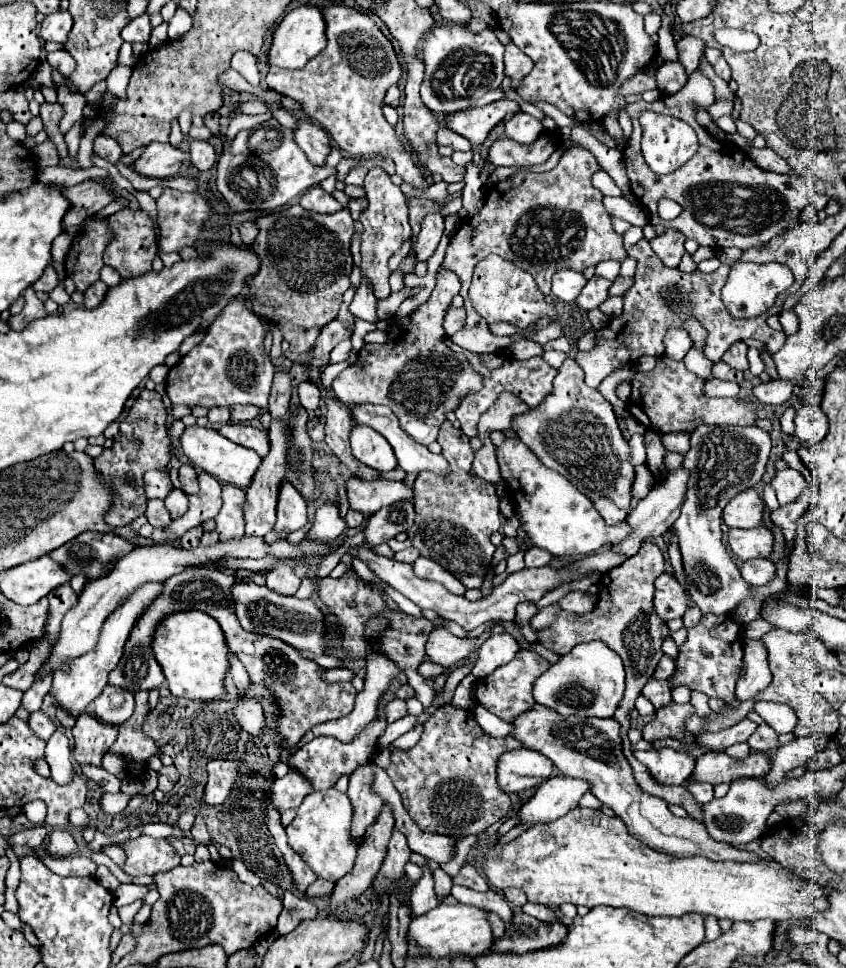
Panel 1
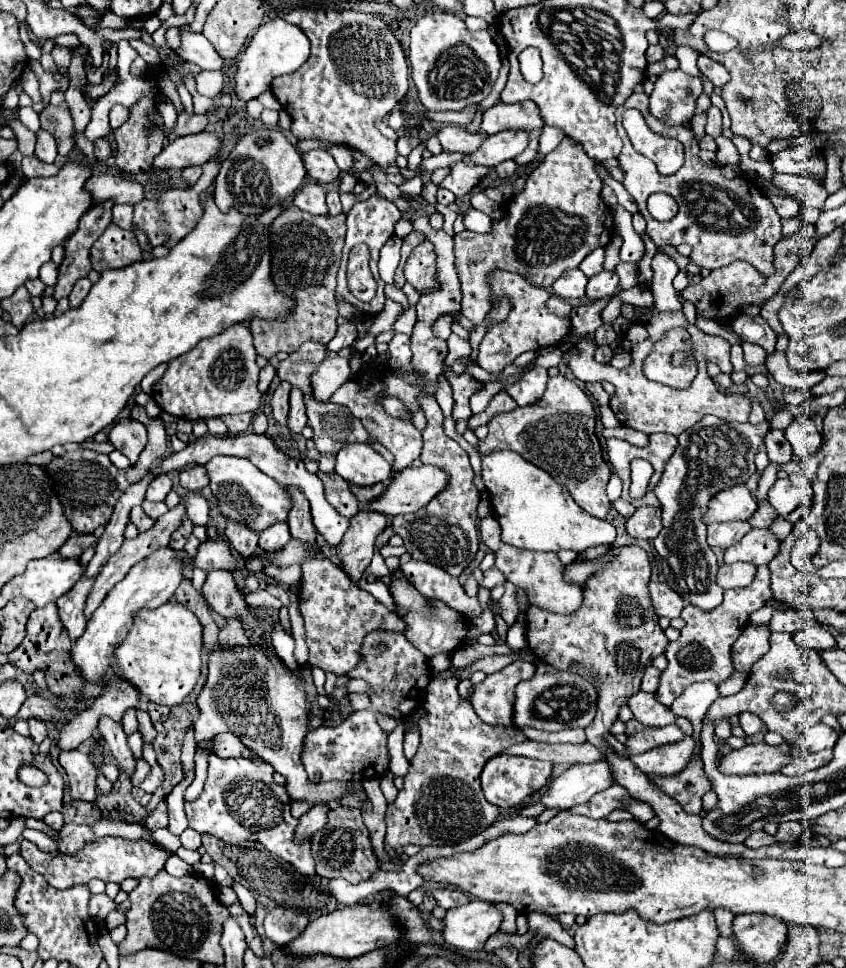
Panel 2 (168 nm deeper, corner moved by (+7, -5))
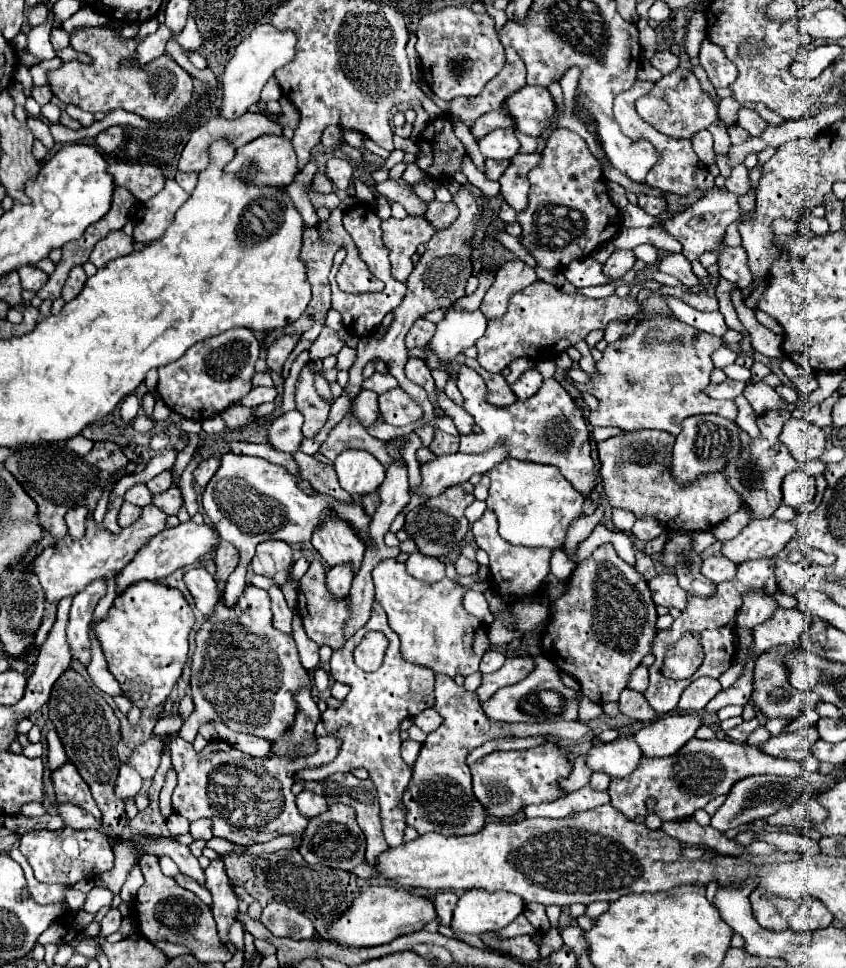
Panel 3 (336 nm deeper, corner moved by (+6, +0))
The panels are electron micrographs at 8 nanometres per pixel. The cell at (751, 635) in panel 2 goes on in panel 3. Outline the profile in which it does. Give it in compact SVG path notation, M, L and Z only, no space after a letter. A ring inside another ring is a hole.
M745 594L745 602L737 612L737 624L753 630L757 624L771 618L775 608L777 608L775 598L769 598L767 594Z

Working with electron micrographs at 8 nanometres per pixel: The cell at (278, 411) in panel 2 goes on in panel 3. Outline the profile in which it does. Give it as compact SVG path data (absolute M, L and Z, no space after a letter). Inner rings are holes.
M283 334L281 338L275 338L267 350L267 366L273 374L283 374L283 366L291 354L291 350L297 346L297 342L301 340L301 336L289 336Z

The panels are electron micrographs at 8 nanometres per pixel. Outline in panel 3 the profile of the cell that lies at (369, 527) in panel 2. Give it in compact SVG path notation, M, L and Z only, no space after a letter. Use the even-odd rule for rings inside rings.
M335 566L335 568L327 570L327 590L331 592L333 598L337 598L337 600L347 598L351 582L353 582L351 566Z

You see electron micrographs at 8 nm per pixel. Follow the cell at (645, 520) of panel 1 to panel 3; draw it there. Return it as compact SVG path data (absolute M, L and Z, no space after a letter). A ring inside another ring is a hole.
M643 518L643 520L637 520L635 522L635 526L633 526L631 532L633 532L633 536L637 540L649 542L649 540L657 538L663 532L663 528L661 528L661 524L655 518Z

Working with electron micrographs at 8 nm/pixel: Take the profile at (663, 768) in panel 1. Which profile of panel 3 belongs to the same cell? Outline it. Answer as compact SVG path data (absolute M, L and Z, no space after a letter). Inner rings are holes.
M663 714L661 718L653 720L645 728L641 728L635 734L637 744L643 750L643 756L671 756L675 754L685 742L689 742L695 736L695 730L701 726L701 718L695 714Z

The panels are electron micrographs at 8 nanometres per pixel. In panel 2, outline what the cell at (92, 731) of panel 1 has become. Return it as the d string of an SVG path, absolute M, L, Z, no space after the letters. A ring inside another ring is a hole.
M78 749L60 751L58 761L68 775L72 797L82 799L82 801L96 801L98 771L96 771L90 755L84 751L78 751Z

